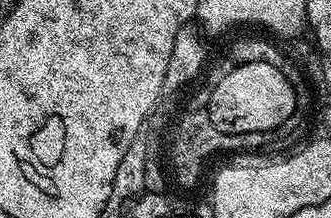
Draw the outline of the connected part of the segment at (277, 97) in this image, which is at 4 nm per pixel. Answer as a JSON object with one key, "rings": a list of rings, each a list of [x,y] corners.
{"rings":[[[253,61],[235,67],[212,90],[211,96],[212,121],[225,134],[249,134],[277,129],[297,110],[294,85],[286,79],[281,68],[274,68],[265,61]]]}

